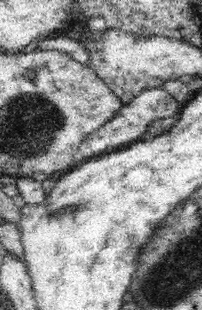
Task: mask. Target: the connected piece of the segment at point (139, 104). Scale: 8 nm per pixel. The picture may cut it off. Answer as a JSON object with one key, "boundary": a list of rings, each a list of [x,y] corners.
{"boundary":[[[156,86],[154,88],[146,88],[142,92],[138,92],[130,102],[112,117],[112,120],[106,122],[102,129],[96,130],[90,134],[78,147],[77,156],[80,159],[90,158],[106,151],[125,147],[130,142],[138,141],[146,137],[146,125],[155,118],[162,118],[170,115],[177,115],[181,110],[181,106],[177,99],[164,88]]]}

